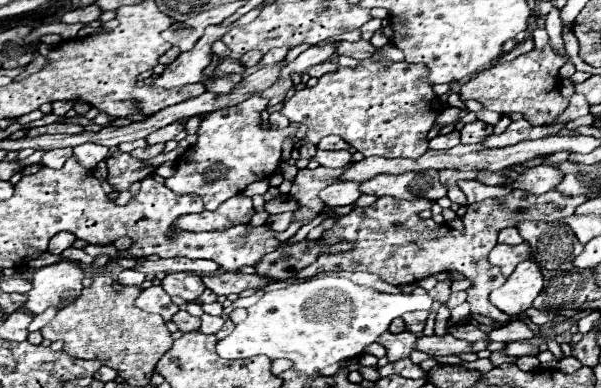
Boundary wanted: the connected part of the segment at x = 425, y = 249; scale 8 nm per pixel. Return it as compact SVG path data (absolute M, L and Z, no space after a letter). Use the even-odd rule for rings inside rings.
M513 189L509 195L501 199L485 199L481 203L473 203L467 207L467 213L463 215L463 231L455 231L447 225L437 225L433 219L409 219L413 215L419 215L425 209L431 209L429 199L413 199L413 201L401 201L393 197L379 197L373 205L369 207L357 207L349 215L343 215L337 219L337 223L327 229L321 237L319 243L323 247L331 247L339 241L349 241L353 249L343 251L343 253L325 253L317 257L315 263L307 265L301 269L295 277L297 279L307 279L313 277L321 271L367 271L379 275L383 281L391 285L409 285L415 281L421 281L429 275L435 273L465 273L465 277L471 283L467 289L467 301L471 305L473 313L479 313L483 317L489 317L495 321L495 329L503 327L509 323L509 315L499 311L495 305L489 301L489 293L505 283L505 277L497 267L493 267L487 261L489 251L495 247L497 235L503 227L517 227L523 221L559 221L563 217L569 217L575 213L575 207L585 203L585 195L575 195L567 197L559 191L547 191L543 195L531 195L521 189ZM395 225L401 227L395 227ZM395 227L395 229L393 229ZM383 251L383 253L381 253Z

